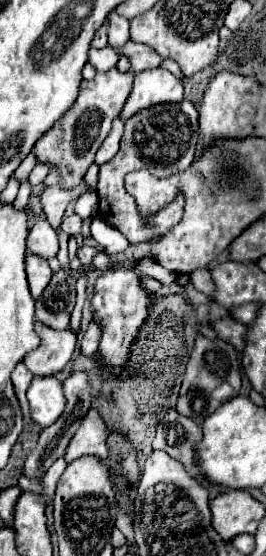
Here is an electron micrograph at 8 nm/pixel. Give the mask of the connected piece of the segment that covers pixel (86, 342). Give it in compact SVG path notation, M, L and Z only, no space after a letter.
M93 320L91 324L89 324L89 328L85 330L85 336L83 336L83 342L81 342L81 350L83 350L83 354L93 354L93 352L97 352L97 348L99 348L99 340L101 340L101 326Z

